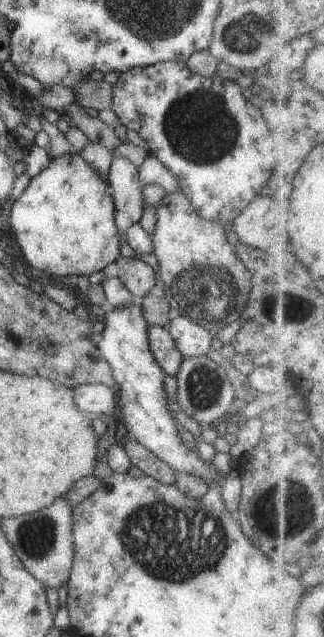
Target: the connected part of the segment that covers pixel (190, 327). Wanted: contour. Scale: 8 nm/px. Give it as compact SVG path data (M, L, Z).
M182 315L171 320L169 333L184 359L207 355L215 336Z

